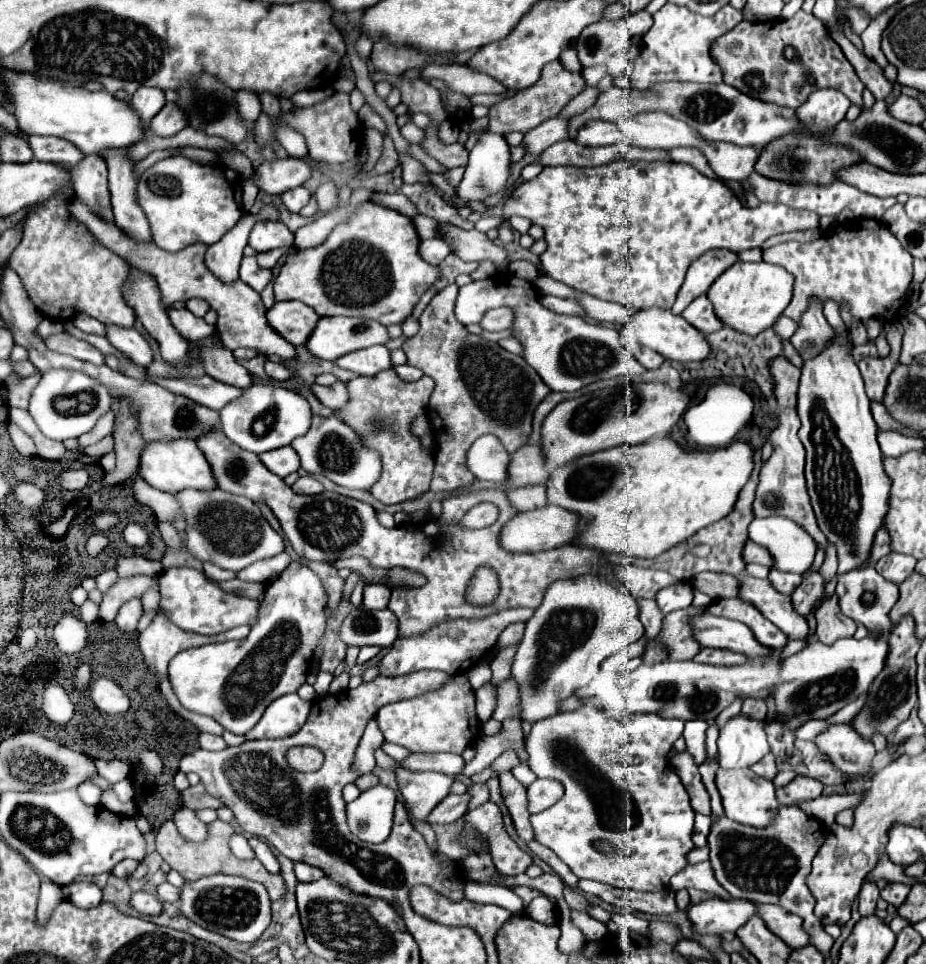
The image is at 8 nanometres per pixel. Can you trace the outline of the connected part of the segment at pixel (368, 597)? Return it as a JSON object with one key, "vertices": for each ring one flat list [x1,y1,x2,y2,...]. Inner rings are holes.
{"vertices":[[367,584,363,590,363,606,369,610,383,610,387,608,391,590,383,584]]}

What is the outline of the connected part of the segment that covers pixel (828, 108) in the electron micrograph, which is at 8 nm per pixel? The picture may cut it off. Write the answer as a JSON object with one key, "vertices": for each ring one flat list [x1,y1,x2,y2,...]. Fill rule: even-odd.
{"vertices":[[825,88,825,90,815,90,807,98,805,106,797,108,797,116,805,124,815,126,817,132,823,132,829,130,833,124,837,124,841,118,845,118,849,106,851,102,849,98,845,98,845,94,833,88]]}

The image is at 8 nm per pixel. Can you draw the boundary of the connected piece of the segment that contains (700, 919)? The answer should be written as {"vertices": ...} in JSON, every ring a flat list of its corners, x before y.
{"vertices":[[709,898,701,900,687,910,687,918,695,934,713,934,735,932,743,926,755,912,755,902,745,900,721,900]]}

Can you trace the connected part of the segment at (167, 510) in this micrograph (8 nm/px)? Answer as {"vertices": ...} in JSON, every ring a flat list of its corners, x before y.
{"vertices":[[133,480,131,488,133,488,133,494,135,494,135,500,149,506,157,514,159,520,171,522,171,518,179,516,179,506,171,498,171,494,165,494,157,488,151,488,145,480]]}

